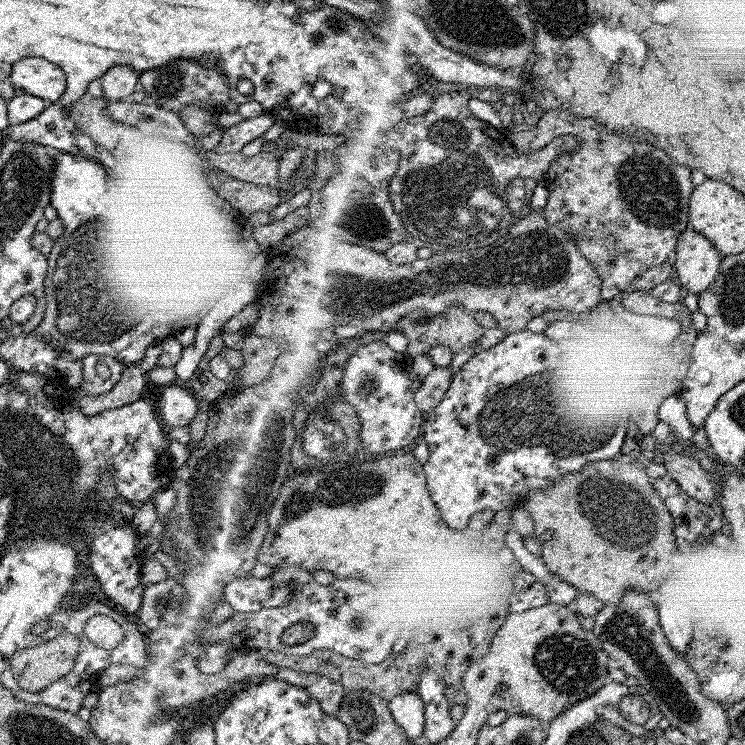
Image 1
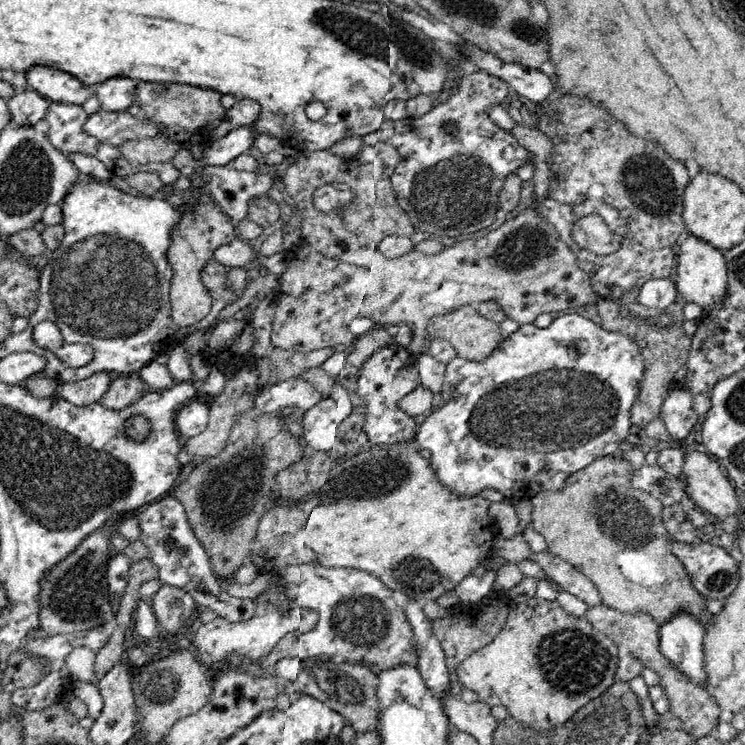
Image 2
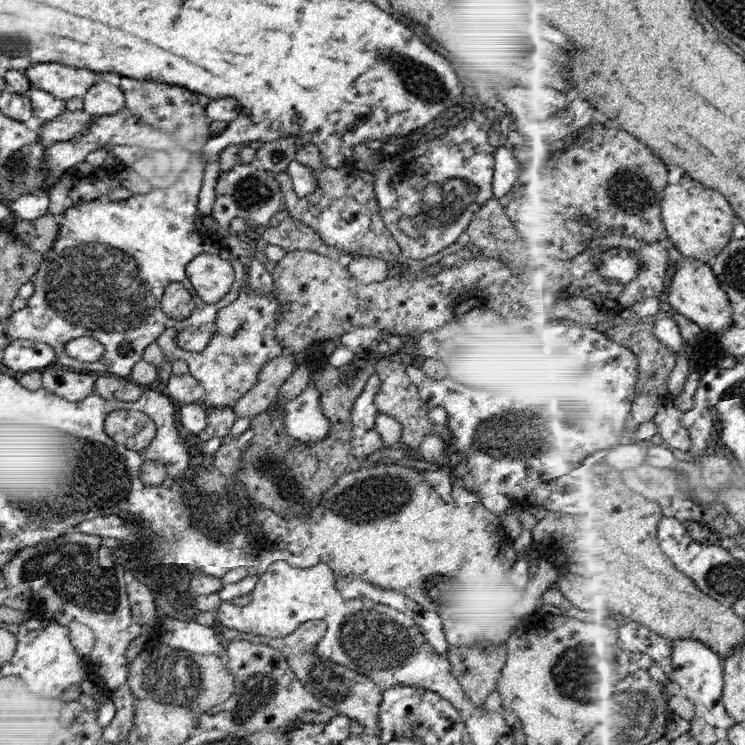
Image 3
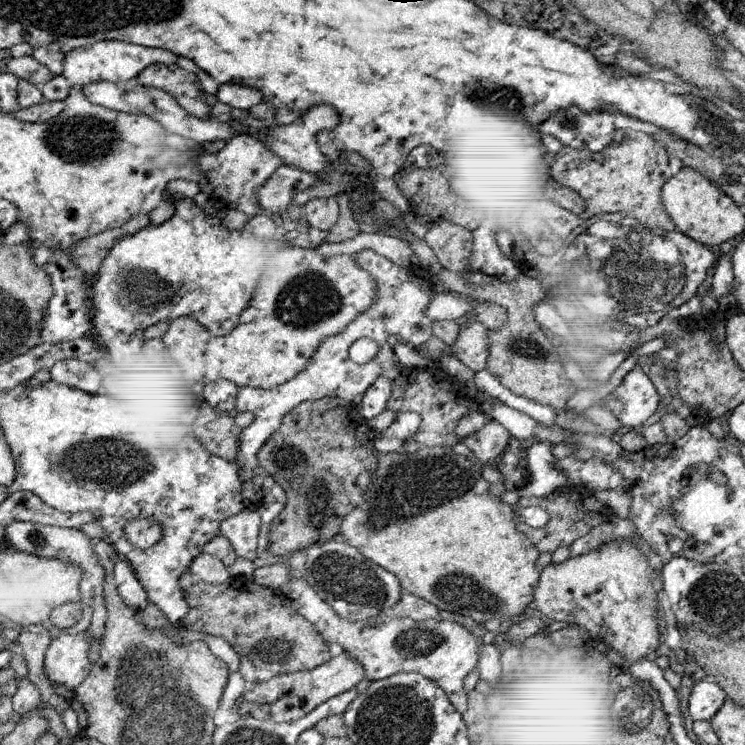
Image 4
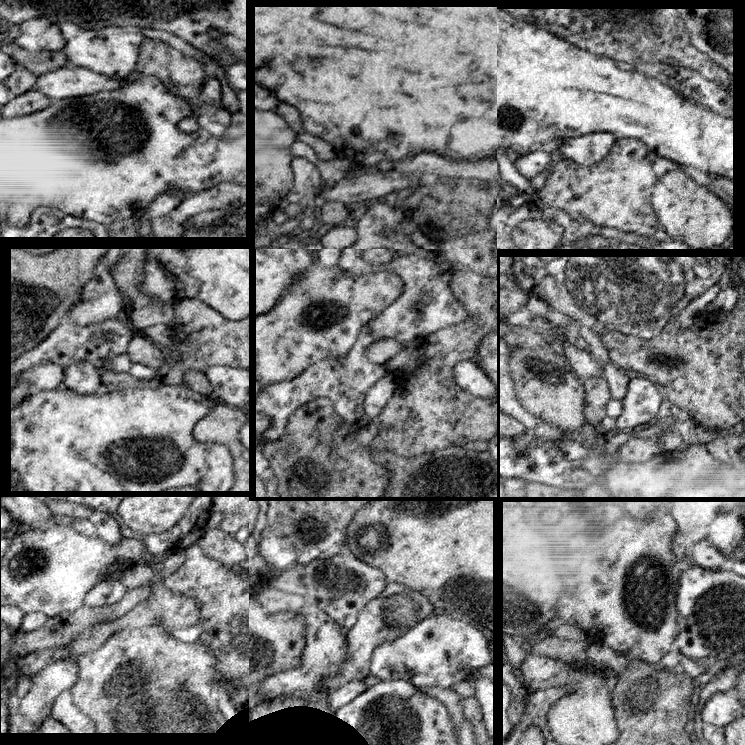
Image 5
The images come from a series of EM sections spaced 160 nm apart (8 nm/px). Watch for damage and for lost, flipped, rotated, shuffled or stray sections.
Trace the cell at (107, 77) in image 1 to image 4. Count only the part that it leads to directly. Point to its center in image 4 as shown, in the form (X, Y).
(130, 97)

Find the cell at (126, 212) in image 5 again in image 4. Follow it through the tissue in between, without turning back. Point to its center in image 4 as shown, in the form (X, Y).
(91, 169)

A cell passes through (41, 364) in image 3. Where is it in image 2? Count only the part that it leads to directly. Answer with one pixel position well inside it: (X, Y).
(16, 368)

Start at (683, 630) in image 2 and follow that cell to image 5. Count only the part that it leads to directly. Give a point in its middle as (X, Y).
(720, 710)

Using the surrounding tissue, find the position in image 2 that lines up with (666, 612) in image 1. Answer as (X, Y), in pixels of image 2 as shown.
(665, 606)

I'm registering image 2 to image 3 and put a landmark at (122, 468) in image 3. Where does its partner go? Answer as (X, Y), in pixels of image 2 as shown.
(132, 470)

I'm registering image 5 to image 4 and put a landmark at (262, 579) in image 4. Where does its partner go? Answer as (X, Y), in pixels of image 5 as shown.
(257, 583)

